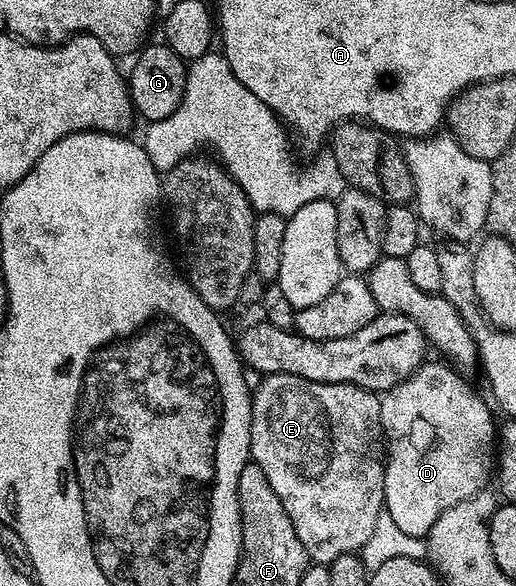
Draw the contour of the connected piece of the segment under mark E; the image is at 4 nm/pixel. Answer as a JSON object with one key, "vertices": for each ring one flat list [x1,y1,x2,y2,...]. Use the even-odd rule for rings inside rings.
{"vertices":[[287,373,266,375,251,391,252,462,263,469,271,489,291,518,303,549,317,565,360,552,373,534,385,503,385,441,381,429,381,400,376,394,350,383,307,381]]}

